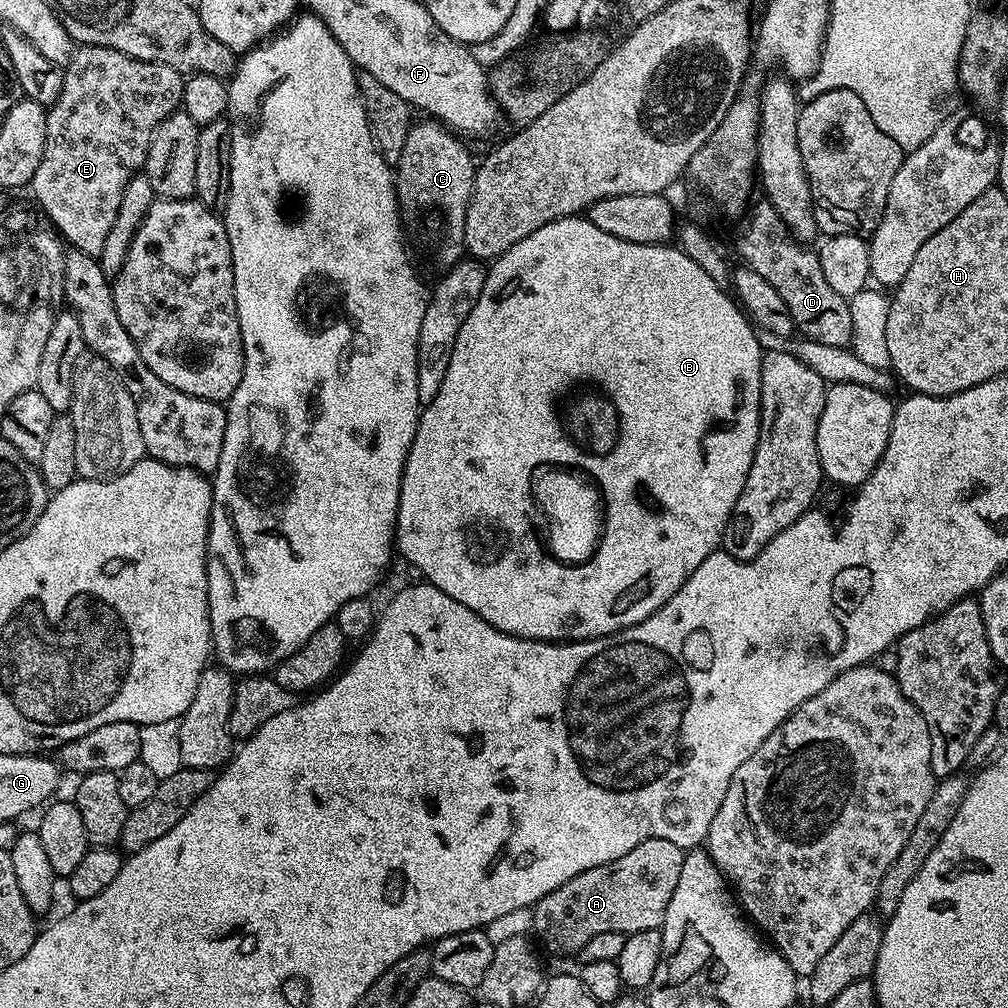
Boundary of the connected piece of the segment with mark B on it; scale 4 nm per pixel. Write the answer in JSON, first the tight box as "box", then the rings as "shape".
{"box":[395,215,762,642],"shape":[[[583,215],[563,216],[554,222],[546,222],[546,226],[538,226],[534,234],[526,234],[522,242],[514,242],[510,250],[491,261],[487,269],[488,277],[482,286],[482,294],[478,302],[474,302],[474,310],[470,310],[470,318],[458,330],[458,338],[454,338],[454,350],[450,354],[450,366],[446,366],[446,378],[442,378],[442,386],[438,386],[438,394],[429,404],[423,405],[420,421],[414,434],[414,442],[408,451],[404,463],[404,477],[400,483],[400,505],[396,515],[395,551],[400,552],[421,572],[423,579],[438,590],[450,594],[462,606],[470,606],[478,618],[490,622],[499,632],[511,636],[521,636],[527,640],[551,640],[567,642],[569,640],[593,640],[599,636],[609,636],[620,632],[623,628],[634,626],[650,614],[654,614],[675,592],[681,588],[706,562],[711,552],[721,547],[724,528],[732,516],[734,506],[738,502],[738,494],[742,494],[742,486],[746,486],[746,474],[750,474],[750,466],[754,462],[754,450],[760,433],[760,357],[762,349],[756,337],[757,329],[748,319],[743,308],[727,291],[719,289],[710,275],[692,261],[679,247],[668,244],[639,244],[622,238],[614,238],[614,234],[606,234],[606,230],[598,230],[594,222]]]}

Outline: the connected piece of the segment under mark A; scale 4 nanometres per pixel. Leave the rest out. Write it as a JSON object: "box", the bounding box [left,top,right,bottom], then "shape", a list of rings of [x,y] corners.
{"box":[532,838,685,956],"shape":[[[650,838],[646,842],[638,842],[630,854],[622,854],[622,858],[614,858],[614,862],[606,862],[602,866],[594,866],[558,886],[558,890],[550,890],[546,898],[539,900],[532,908],[532,932],[535,939],[552,952],[561,952],[568,956],[578,954],[590,938],[607,932],[625,934],[659,929],[666,918],[666,906],[670,906],[670,897],[674,895],[674,886],[678,886],[678,878],[682,875],[682,862],[685,849],[674,846],[666,838]]]}

